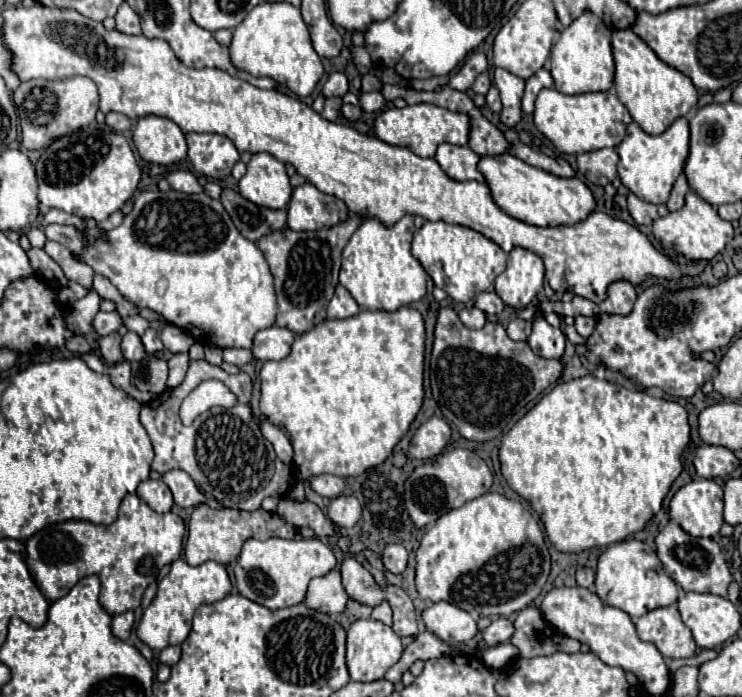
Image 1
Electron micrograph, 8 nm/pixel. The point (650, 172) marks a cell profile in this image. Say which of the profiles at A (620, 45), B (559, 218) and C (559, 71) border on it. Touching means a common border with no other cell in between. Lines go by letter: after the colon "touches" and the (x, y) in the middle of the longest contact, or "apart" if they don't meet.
A: touches (661, 132)
B: apart
C: apart

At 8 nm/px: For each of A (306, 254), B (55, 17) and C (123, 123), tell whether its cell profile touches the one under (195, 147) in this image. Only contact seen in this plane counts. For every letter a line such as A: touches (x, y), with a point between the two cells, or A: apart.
A: apart
B: touches (218, 134)
C: apart

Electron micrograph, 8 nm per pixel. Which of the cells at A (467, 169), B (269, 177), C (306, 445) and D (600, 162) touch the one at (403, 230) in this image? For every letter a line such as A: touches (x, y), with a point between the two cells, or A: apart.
A: apart
B: apart
C: touches (388, 310)
D: apart

